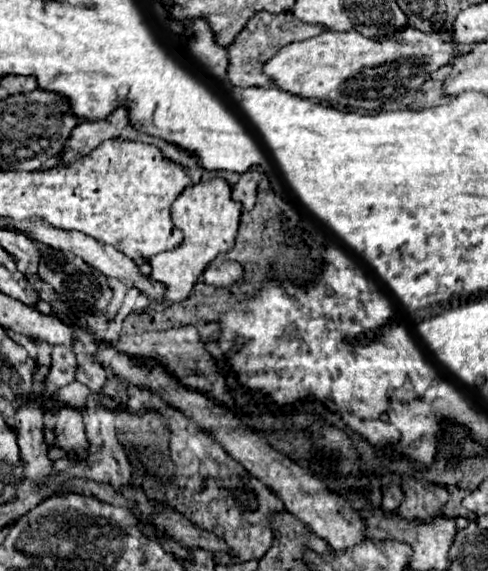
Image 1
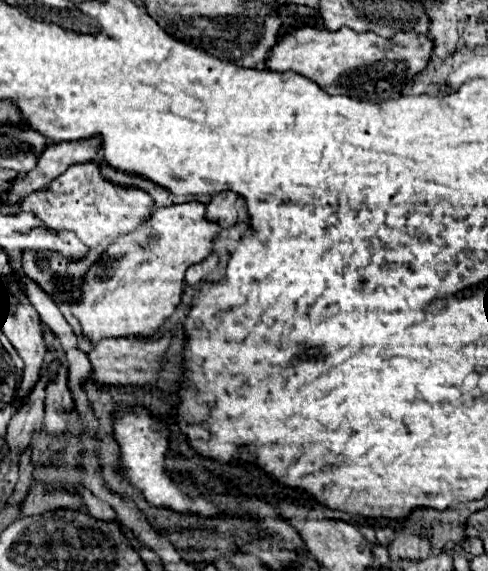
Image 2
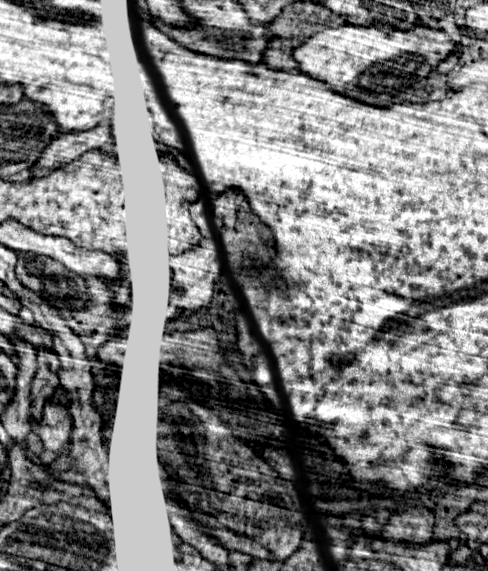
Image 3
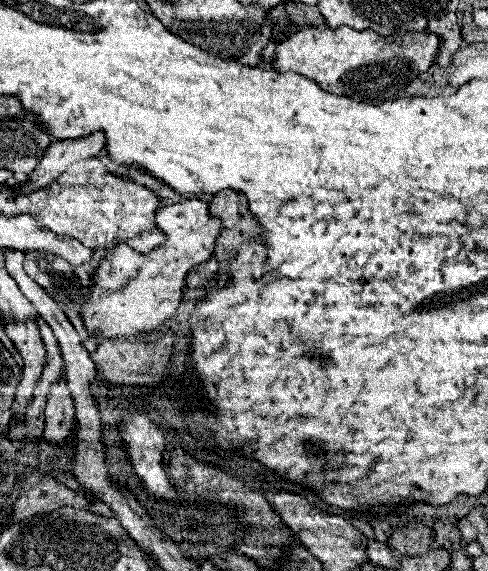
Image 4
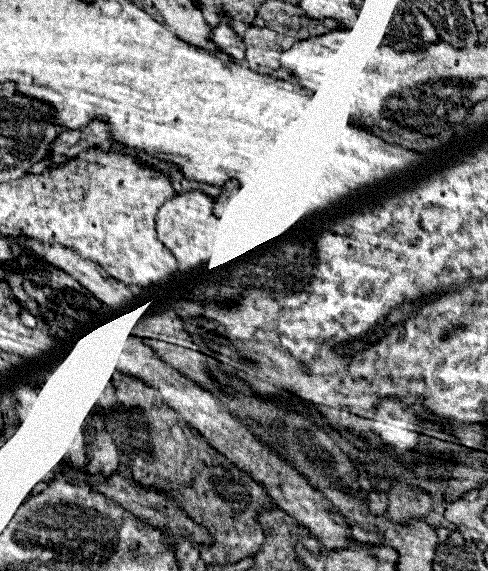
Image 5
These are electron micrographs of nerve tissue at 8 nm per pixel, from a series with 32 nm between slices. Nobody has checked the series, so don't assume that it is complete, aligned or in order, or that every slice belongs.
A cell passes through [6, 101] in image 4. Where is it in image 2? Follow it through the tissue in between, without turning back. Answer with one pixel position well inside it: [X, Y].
[0, 111]

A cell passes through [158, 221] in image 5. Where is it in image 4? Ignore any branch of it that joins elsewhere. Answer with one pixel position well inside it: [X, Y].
[135, 294]

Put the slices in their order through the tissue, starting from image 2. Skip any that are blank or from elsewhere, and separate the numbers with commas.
2, 4, 3, 1, 5

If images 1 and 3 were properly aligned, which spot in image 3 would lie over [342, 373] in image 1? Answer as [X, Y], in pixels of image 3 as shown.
[328, 392]

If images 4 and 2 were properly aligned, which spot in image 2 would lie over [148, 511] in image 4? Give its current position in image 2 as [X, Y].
[148, 511]

